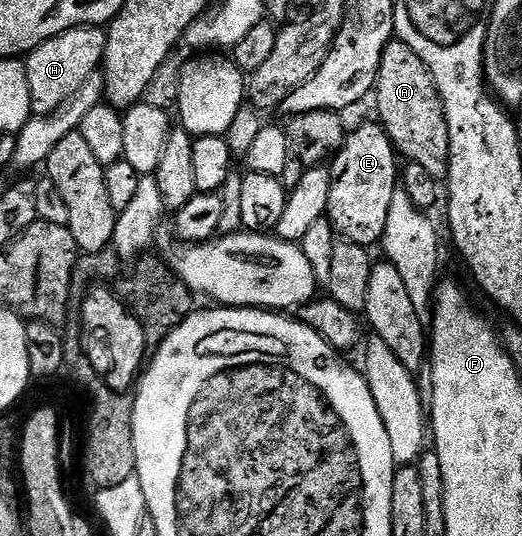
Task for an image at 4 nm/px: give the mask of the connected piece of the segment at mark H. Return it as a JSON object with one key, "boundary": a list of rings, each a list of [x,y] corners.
{"boundary":[[[80,26],[39,44],[39,48],[27,55],[24,63],[34,115],[53,114],[63,100],[83,88],[87,76],[98,73],[105,56],[105,35],[100,26]]]}

